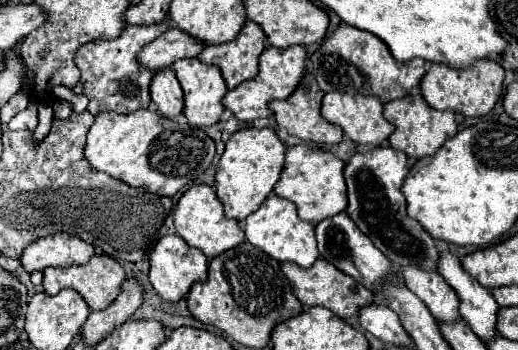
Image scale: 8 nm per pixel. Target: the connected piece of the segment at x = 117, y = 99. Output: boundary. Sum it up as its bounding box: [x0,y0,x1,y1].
[74,23,168,115]

